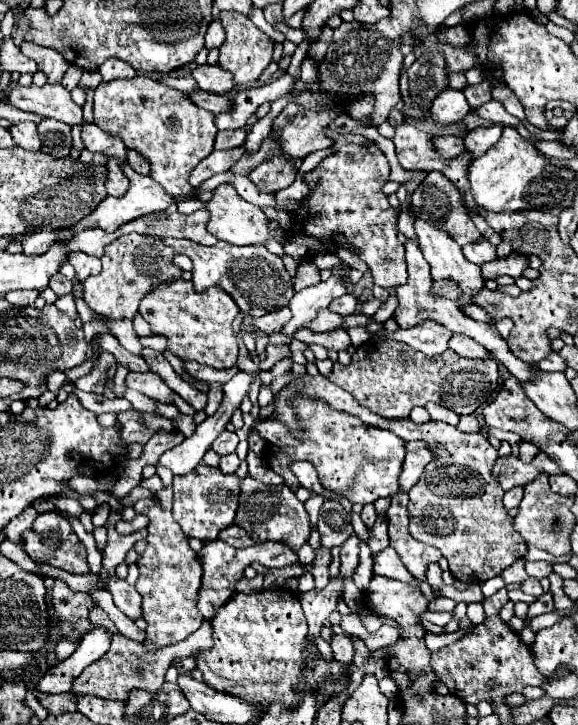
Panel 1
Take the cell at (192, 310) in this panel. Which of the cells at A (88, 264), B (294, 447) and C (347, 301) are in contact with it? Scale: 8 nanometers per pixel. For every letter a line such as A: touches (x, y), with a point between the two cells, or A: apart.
A: apart
B: apart
C: apart

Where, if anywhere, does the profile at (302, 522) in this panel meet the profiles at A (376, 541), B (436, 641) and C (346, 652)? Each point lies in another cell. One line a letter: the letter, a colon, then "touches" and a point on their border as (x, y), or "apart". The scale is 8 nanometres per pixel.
A: apart
B: apart
C: apart

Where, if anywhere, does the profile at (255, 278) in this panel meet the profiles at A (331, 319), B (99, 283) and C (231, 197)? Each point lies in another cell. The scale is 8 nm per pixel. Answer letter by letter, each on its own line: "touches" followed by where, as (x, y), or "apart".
A: apart
B: touches (169, 246)
C: touches (240, 245)

